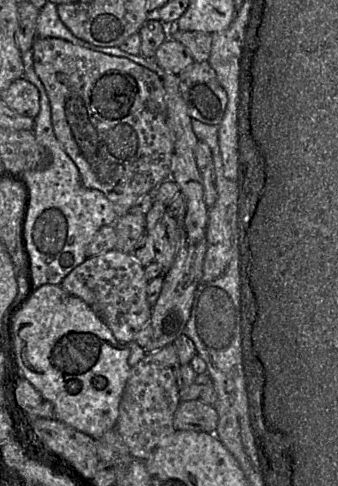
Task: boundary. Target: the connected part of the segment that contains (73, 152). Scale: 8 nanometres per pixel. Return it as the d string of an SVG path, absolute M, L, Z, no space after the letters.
M36 37L32 47L33 68L43 83L51 105L54 133L79 170L84 187L102 192L113 204L118 218L163 181L171 179L175 134L167 122L166 91L154 71L125 57L91 50L61 38Z

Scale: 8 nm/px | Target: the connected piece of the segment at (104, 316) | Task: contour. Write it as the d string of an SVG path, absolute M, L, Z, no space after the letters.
M116 249L86 258L61 282L61 288L84 301L108 326L115 338L123 343L134 341L136 334L149 322L151 306L147 300L144 267L131 253Z

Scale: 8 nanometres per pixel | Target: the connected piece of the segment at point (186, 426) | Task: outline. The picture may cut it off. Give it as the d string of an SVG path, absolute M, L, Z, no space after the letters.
M200 399L180 401L173 419L174 430L192 430L214 433L218 414L214 406Z

